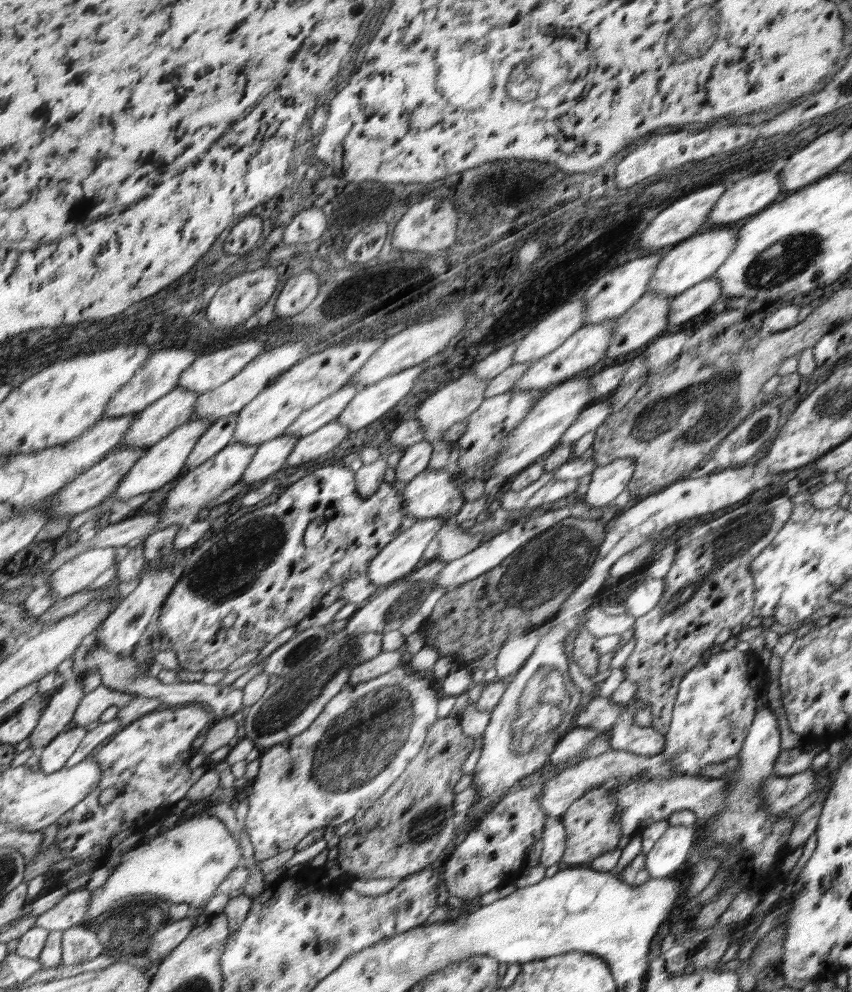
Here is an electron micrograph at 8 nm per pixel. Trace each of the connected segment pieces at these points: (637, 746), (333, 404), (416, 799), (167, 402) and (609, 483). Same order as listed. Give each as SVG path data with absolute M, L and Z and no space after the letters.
M624 709L611 729L610 746L613 750L627 751L638 756L653 757L664 751L665 736L653 727L635 724L632 711Z
M346 384L340 390L333 392L330 396L320 400L318 404L314 404L304 410L284 432L282 435L297 436L302 438L308 436L334 421L340 416L340 411L345 409L345 406L355 397L355 394L360 391L355 384Z
M456 717L442 718L436 724L432 724L420 752L406 766L398 780L374 802L374 808L370 808L362 820L358 820L346 834L340 837L337 844L339 850L337 863L341 871L362 880L382 878L404 880L410 874L414 875L414 872L420 872L422 868L426 869L428 864L436 862L442 850L452 840L454 830L458 826L458 820L454 818L456 812L453 809L456 805L454 786L462 778L462 764L468 758L472 744L474 738L465 736Z
M178 387L145 411L130 428L130 434L121 440L116 450L128 450L135 446L156 446L178 428L193 420L200 392Z
M632 457L618 458L593 470L585 502L590 507L606 506L620 494L634 472L635 462Z

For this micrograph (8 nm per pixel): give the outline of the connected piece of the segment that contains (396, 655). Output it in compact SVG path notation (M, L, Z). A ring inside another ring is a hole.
M398 649L382 651L380 655L375 656L366 663L354 667L350 676L350 684L358 684L367 680L376 678L381 674L386 674L389 670L403 665L408 655L400 652Z

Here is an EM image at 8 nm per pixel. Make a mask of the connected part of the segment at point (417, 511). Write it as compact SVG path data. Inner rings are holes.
M426 469L415 476L402 492L403 516L418 519L449 518L461 511L467 500L445 470Z

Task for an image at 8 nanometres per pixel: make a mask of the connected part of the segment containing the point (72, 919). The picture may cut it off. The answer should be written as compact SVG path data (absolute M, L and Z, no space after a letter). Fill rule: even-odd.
M88 889L72 891L60 904L39 915L35 926L41 926L50 931L67 931L82 924L89 911L94 891Z

